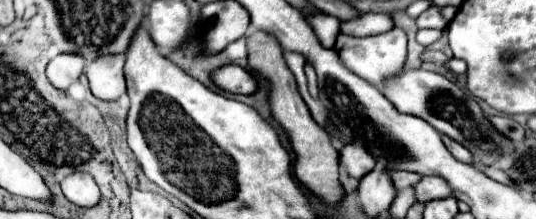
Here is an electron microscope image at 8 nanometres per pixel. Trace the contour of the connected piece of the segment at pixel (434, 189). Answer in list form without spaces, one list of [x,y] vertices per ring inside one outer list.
[[[423,177],[415,185],[415,197],[419,203],[427,203],[433,199],[451,197],[451,193],[449,193],[449,185],[445,185],[445,181],[441,181],[441,177]]]

